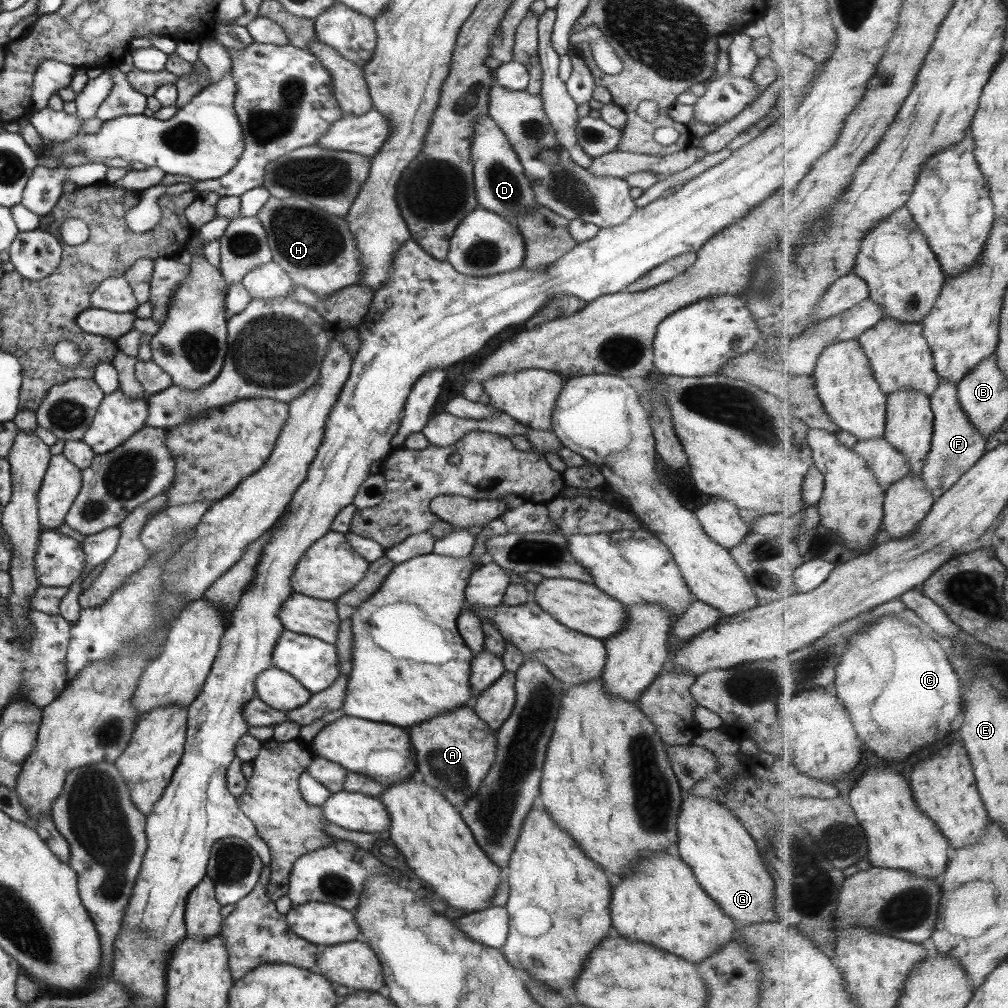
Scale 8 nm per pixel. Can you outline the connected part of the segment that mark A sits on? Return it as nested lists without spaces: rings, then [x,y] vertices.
[[[471,705],[460,706],[451,712],[440,713],[429,720],[409,727],[407,730],[413,746],[416,769],[423,777],[423,783],[434,788],[454,807],[466,802],[478,791],[487,771],[495,760],[496,733],[493,732],[476,714]]]

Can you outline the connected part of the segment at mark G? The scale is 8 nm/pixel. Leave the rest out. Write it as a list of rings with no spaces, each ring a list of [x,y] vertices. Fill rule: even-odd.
[[[684,793],[677,815],[676,831],[679,858],[691,869],[691,874],[703,892],[706,892],[731,920],[742,926],[775,920],[773,879],[758,853],[756,842],[736,816],[714,800]]]

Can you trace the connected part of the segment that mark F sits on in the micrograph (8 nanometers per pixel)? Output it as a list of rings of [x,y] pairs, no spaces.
[[[941,378],[939,388],[932,397],[934,408],[934,439],[927,455],[922,478],[926,487],[933,493],[935,499],[945,494],[979,459],[986,454],[988,438],[970,420],[966,409],[962,407],[958,397],[959,382],[950,382]]]

